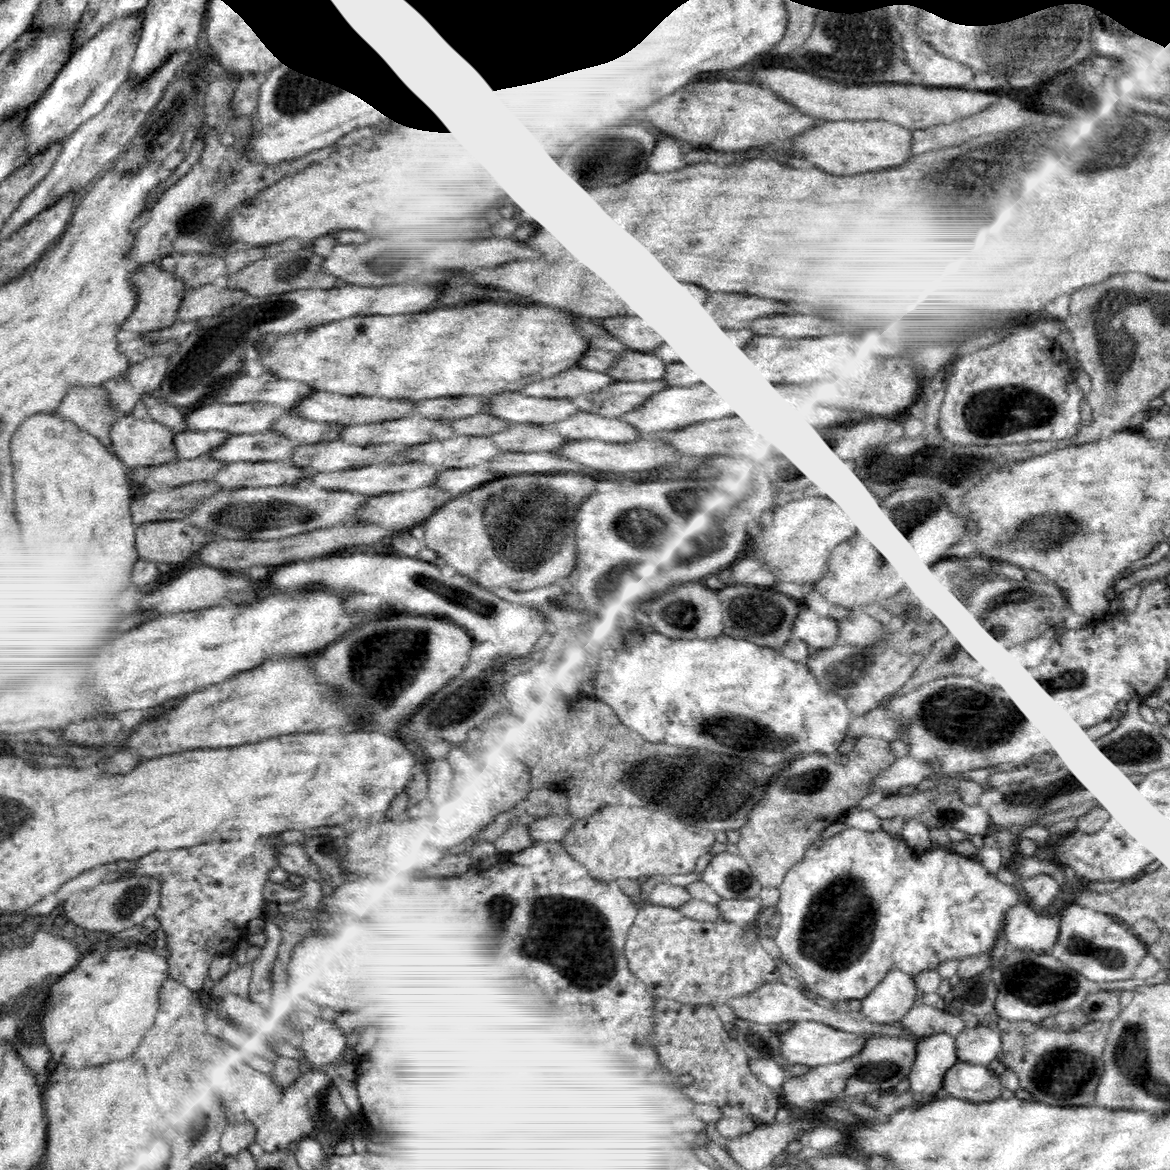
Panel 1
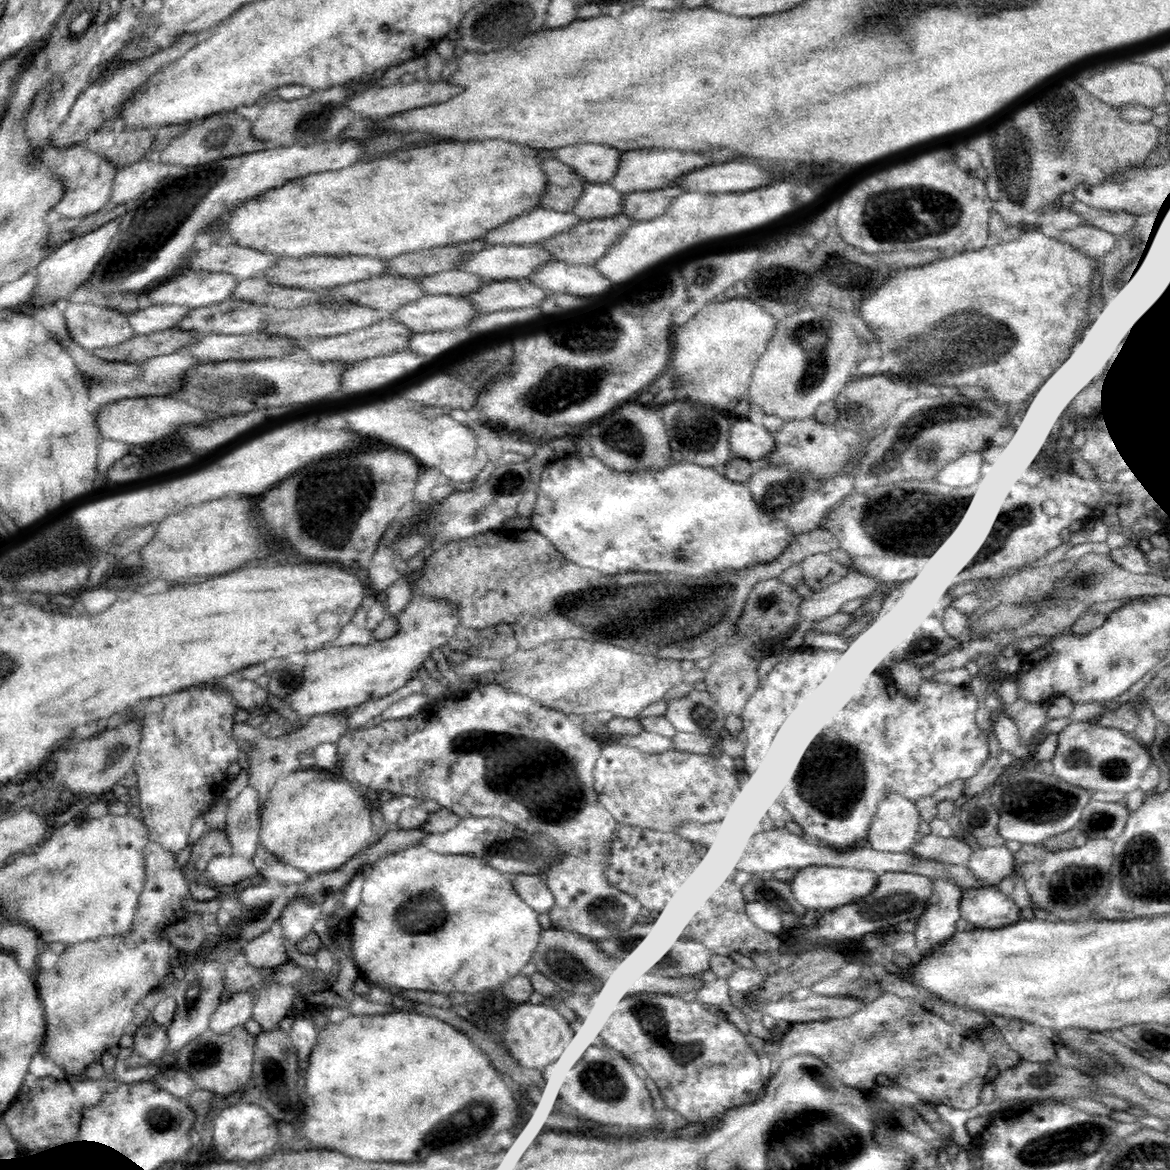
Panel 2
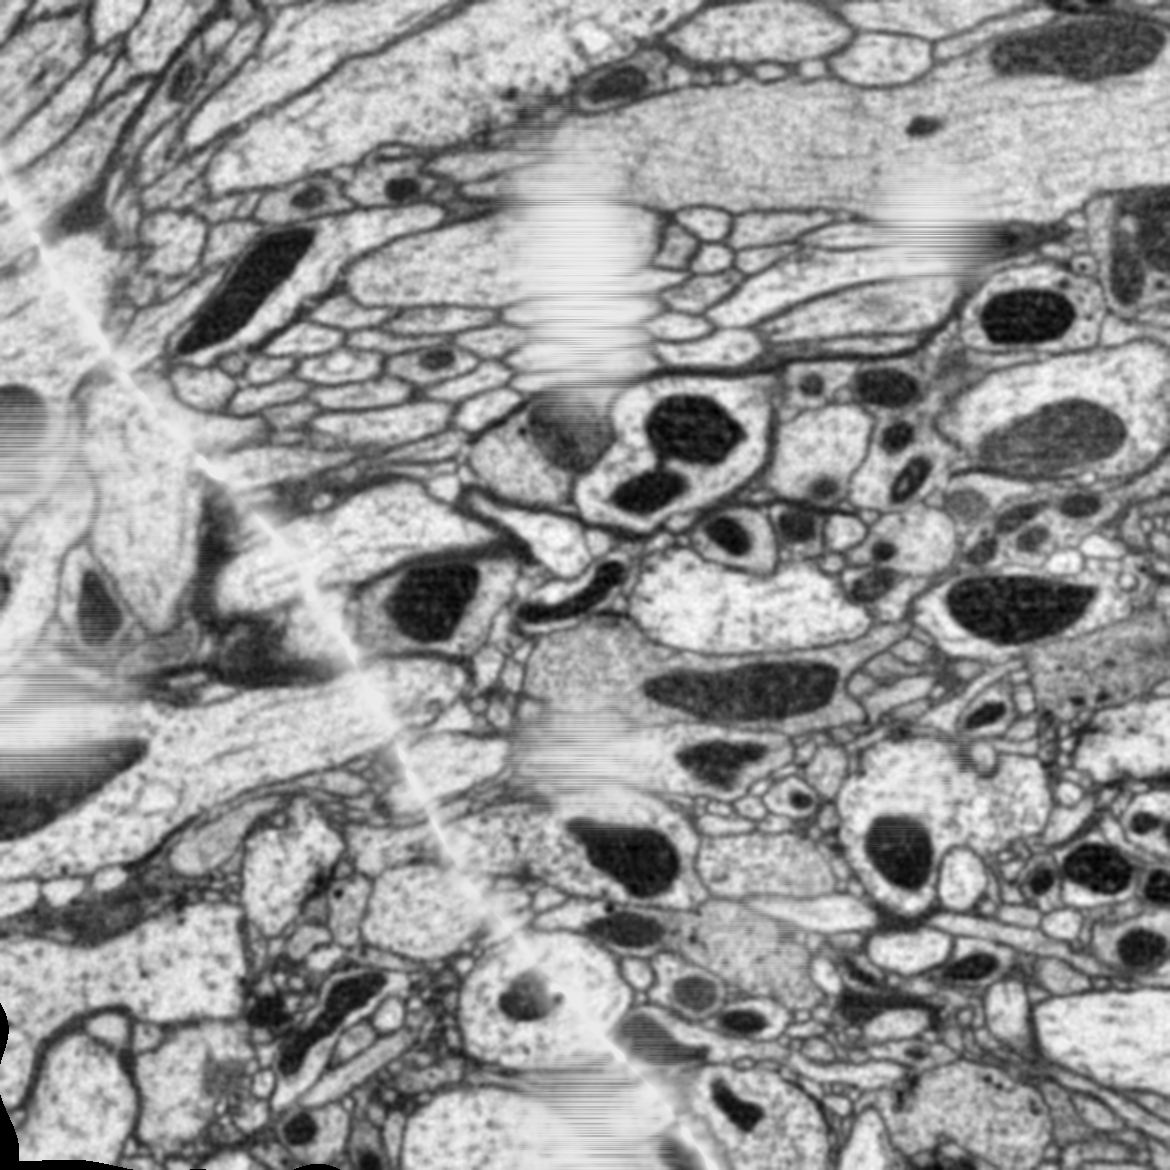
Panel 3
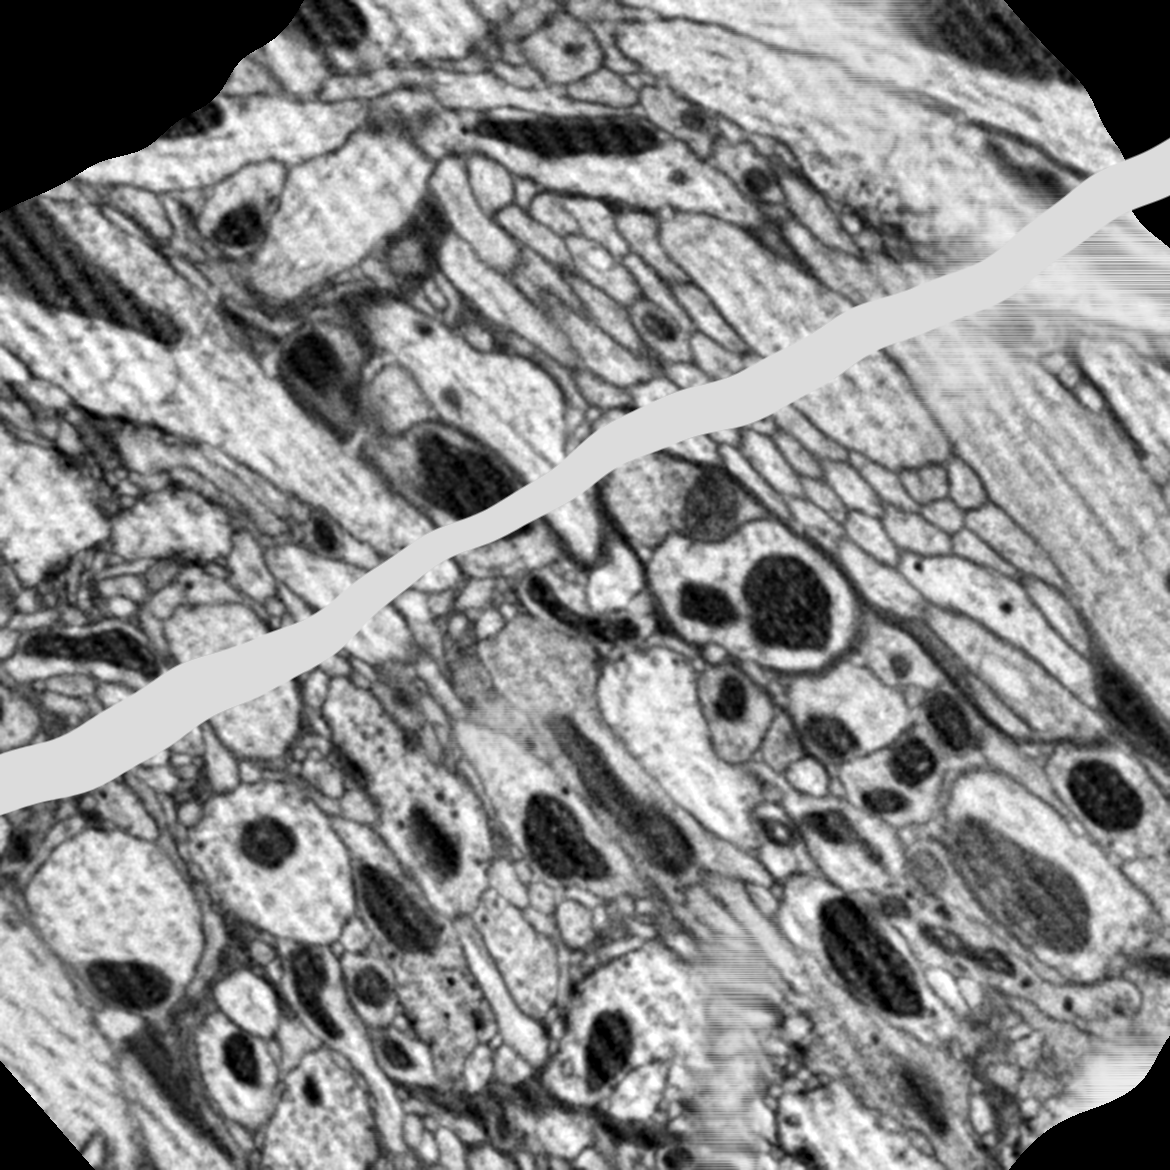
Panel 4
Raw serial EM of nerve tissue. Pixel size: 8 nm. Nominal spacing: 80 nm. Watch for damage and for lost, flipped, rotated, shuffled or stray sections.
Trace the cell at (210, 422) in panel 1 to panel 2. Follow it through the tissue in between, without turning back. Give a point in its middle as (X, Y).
(192, 288)

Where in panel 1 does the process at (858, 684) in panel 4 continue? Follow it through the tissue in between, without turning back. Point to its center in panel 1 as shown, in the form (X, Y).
(806, 530)

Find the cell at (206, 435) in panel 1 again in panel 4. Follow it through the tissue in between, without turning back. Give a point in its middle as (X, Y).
(546, 208)

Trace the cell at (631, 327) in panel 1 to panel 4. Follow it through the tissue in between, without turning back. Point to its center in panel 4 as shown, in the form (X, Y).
(967, 491)

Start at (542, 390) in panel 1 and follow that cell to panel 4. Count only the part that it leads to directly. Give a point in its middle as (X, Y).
(887, 485)

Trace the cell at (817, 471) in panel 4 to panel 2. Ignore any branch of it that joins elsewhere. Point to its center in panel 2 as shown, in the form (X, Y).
(460, 282)

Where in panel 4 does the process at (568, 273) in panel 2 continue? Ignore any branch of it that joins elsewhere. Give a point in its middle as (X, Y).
(868, 533)

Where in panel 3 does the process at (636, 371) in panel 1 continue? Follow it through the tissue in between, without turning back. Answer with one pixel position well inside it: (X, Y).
(715, 257)

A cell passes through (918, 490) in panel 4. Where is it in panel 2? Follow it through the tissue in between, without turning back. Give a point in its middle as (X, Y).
(564, 185)

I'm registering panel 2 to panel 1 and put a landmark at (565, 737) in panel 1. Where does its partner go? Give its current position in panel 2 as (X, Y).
(509, 572)

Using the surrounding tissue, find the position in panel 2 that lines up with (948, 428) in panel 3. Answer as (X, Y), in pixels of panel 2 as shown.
(840, 333)

